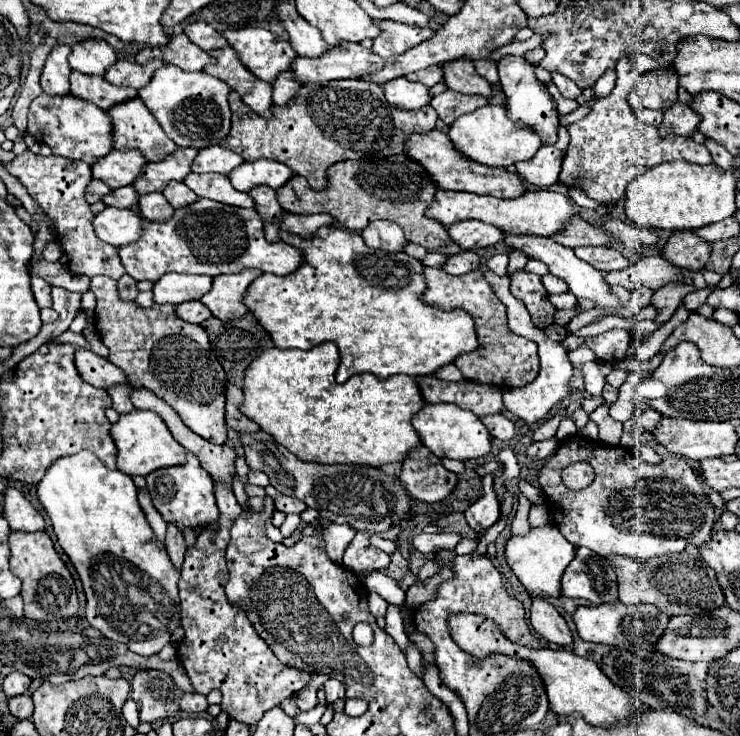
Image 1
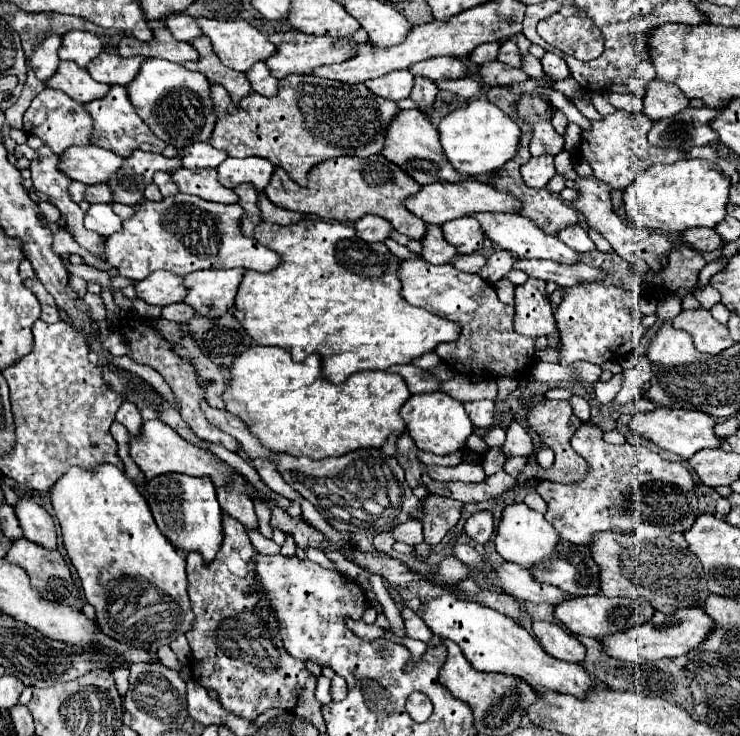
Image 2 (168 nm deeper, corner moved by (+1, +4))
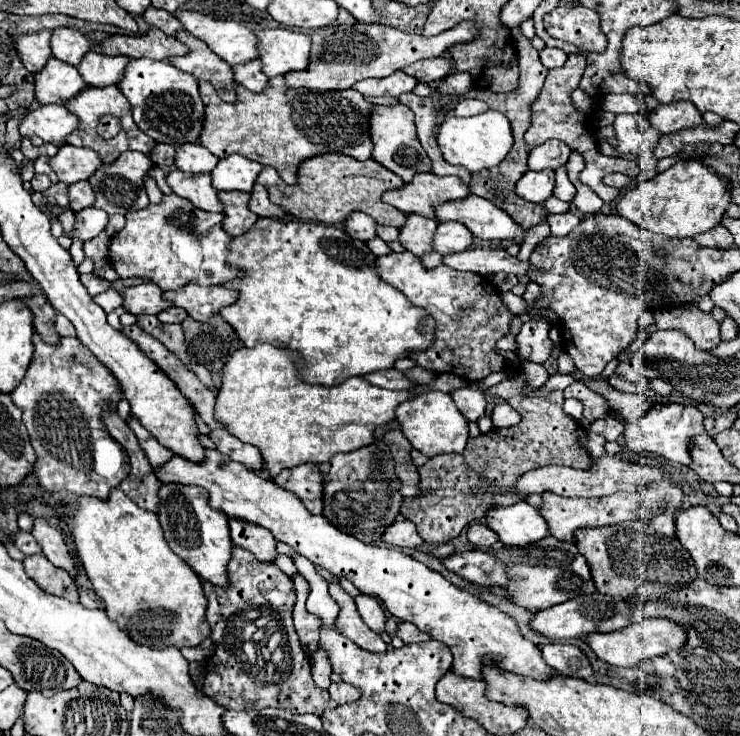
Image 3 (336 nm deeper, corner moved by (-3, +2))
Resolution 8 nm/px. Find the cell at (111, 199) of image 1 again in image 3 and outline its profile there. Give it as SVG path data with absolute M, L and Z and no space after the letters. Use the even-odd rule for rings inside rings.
M80 181L80 183L70 185L68 195L70 195L70 209L72 211L82 211L82 209L94 205L94 189L88 181Z

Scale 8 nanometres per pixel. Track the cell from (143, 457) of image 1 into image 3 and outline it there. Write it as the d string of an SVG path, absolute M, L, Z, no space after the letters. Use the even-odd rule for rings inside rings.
M206 449L206 457L200 463L172 455L162 467L154 469L154 475L162 483L204 487L214 509L224 511L228 517L266 527L272 531L276 541L288 543L314 565L320 565L338 577L348 577L362 593L380 597L390 615L414 623L420 631L430 633L432 639L438 639L450 647L454 655L454 673L470 679L482 679L486 657L494 657L498 669L508 673L526 675L538 681L556 677L556 669L544 663L540 649L522 637L516 621L510 615L502 613L494 605L484 603L468 591L454 587L440 573L428 569L410 555L404 555L392 547L366 545L356 537L338 531L334 525L330 525L330 521L326 521L326 517L310 515L298 497L274 481L262 479L220 451Z

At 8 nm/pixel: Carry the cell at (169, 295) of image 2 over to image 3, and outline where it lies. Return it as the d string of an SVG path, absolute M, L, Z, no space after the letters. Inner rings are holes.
M144 281L132 287L126 287L122 291L124 297L124 307L132 315L148 313L148 315L158 315L160 311L172 307L170 301L162 299L162 289L154 281Z

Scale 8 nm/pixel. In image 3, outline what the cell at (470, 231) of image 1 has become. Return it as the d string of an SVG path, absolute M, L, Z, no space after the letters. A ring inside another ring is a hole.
M456 221L438 223L438 233L434 235L434 251L438 251L440 255L460 253L472 247L472 241L474 235L470 233L470 229L466 229L466 225Z

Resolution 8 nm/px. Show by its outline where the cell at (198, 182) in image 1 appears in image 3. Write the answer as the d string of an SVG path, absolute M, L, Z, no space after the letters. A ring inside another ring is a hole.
M172 169L166 181L178 197L192 201L202 211L222 211L224 209L224 203L218 199L218 191L212 185L210 173L184 175L184 171L180 169Z

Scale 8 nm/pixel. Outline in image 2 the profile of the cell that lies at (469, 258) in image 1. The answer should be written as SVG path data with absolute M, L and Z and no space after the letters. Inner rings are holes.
M428 225L426 227L426 235L422 237L422 257L432 263L432 265L442 265L448 263L456 253L454 247L450 247L450 243L444 239L442 229L438 225Z

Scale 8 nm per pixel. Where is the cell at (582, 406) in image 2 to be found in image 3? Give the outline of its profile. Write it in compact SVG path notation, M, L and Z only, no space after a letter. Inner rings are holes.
M566 399L566 401L564 401L564 411L566 411L572 419L576 419L578 423L582 421L582 401L578 401L578 399Z

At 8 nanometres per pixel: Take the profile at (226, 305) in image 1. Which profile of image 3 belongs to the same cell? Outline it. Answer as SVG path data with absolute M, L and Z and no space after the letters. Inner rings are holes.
M188 283L180 289L166 291L164 297L172 301L176 307L182 307L188 311L188 315L196 321L208 321L212 315L216 315L222 307L232 305L238 299L238 293L224 287L224 285L208 285L202 287L198 283Z

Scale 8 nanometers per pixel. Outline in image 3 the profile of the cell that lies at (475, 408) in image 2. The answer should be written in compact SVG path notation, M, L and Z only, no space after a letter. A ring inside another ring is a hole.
M464 387L464 389L456 389L452 393L452 399L454 403L458 405L460 413L468 419L468 421L478 421L484 413L486 413L486 397L482 391L478 389L470 389L470 387Z

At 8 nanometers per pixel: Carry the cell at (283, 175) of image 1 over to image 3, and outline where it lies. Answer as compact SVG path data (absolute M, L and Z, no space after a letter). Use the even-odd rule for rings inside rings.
M230 155L220 159L212 171L212 185L218 191L252 191L262 165L244 155Z

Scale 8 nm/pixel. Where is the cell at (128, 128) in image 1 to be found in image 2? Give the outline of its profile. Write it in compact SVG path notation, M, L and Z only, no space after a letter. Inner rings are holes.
M120 85L110 87L110 91L102 99L98 99L94 103L86 103L84 107L90 113L90 117L94 119L94 133L90 135L90 139L92 139L94 145L98 145L102 149L110 149L110 151L114 151L118 155L124 155L124 157L128 157L130 151L136 151L136 149L150 151L150 153L162 153L164 151L166 143L160 141L144 125L144 121L136 115L136 111L134 111L134 107L132 107L132 103L130 103L128 93L126 93L124 87L120 87Z

